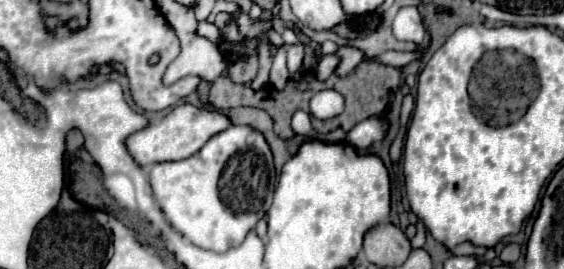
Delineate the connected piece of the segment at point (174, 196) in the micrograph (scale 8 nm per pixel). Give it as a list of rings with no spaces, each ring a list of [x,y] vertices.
[[[230,126],[212,136],[196,154],[178,162],[154,164],[148,172],[154,200],[168,222],[192,244],[226,252],[242,244],[246,234],[272,206],[276,190],[276,168],[272,150],[262,132],[252,126]]]

